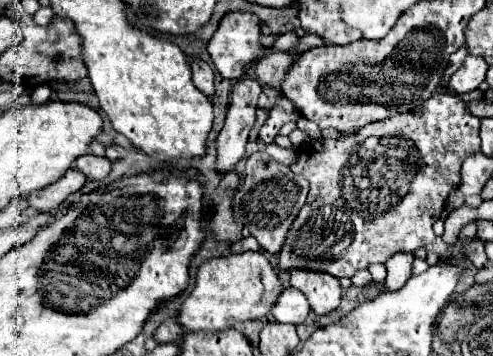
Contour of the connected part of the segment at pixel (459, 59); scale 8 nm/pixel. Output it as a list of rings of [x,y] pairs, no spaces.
[[[462,46],[462,50],[458,50],[458,52],[450,58],[450,64],[448,64],[448,68],[446,68],[446,78],[442,80],[442,86],[446,86],[450,74],[462,66],[462,62],[466,60],[466,54],[468,54],[468,50],[466,50],[466,46]]]

